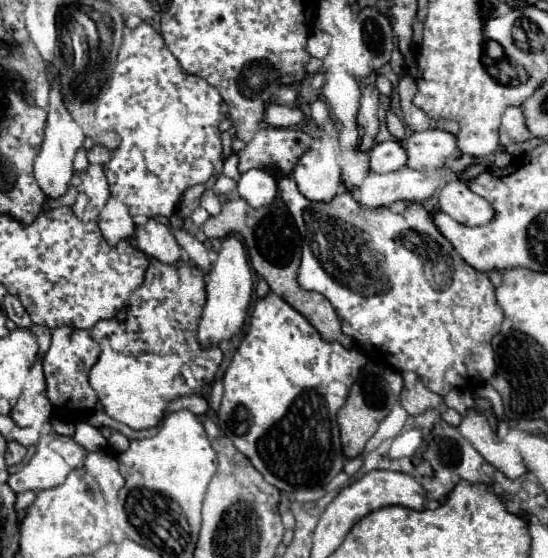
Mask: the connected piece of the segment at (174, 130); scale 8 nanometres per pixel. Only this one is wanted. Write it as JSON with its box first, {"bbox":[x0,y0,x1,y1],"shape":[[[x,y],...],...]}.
{"bbox":[98,24,228,216],"shape":[[[140,24],[136,30],[126,34],[114,66],[114,76],[98,102],[98,114],[114,116],[114,130],[122,138],[120,146],[112,152],[108,166],[104,164],[104,174],[112,196],[122,200],[130,208],[132,216],[170,216],[182,190],[192,184],[206,182],[212,174],[222,172],[224,160],[218,124],[228,116],[228,106],[214,86],[198,76],[182,72],[178,60],[166,48],[162,34],[148,24]]]}

